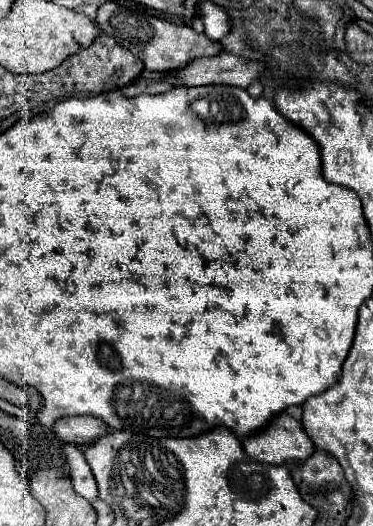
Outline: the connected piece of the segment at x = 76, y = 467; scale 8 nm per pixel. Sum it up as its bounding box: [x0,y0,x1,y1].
[63,443,98,501]

